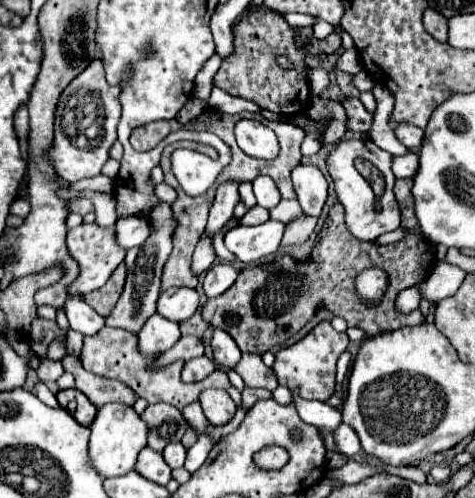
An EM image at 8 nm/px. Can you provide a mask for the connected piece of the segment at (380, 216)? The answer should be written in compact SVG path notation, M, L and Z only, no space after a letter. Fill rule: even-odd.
M369 138L365 140L341 140L337 144L337 148L327 156L327 172L331 174L333 182L335 182L335 190L337 190L337 198L339 202L343 204L345 208L345 222L347 222L347 228L351 230L351 234L355 238L361 238L361 240L375 240L379 238L383 232L391 232L395 230L395 226L401 224L401 212L399 212L399 206L397 206L397 200L395 200L395 194L393 194L393 184L395 184L395 176L391 172L391 154L377 148ZM355 158L365 158L369 160L373 166L377 166L381 170L381 174L385 176L385 182L387 182L387 190L383 194L383 208L381 210L375 210L375 196L373 196L373 190L369 186L369 182L355 170L353 166L353 160Z

